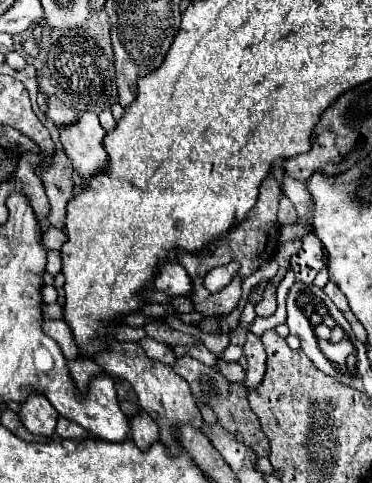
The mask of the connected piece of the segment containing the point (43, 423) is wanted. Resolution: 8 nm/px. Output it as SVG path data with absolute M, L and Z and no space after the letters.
M31 393L31 397L27 397L27 401L21 405L19 417L27 427L27 431L35 435L51 437L55 433L59 413L51 405L51 401L47 401L47 397L43 397L41 393Z

